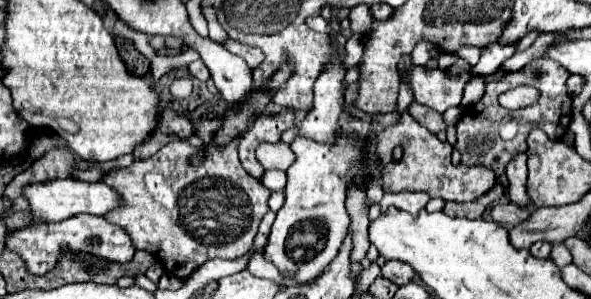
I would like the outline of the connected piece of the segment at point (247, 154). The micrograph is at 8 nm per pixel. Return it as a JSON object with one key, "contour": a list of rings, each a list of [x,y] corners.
{"contour":[[[284,108],[278,114],[262,114],[254,120],[252,128],[248,128],[238,144],[238,154],[240,154],[240,162],[244,166],[244,170],[254,176],[260,178],[264,168],[260,166],[260,162],[254,156],[254,150],[260,142],[278,142],[282,132],[286,128],[292,128],[296,122],[298,110],[296,108]]]}

